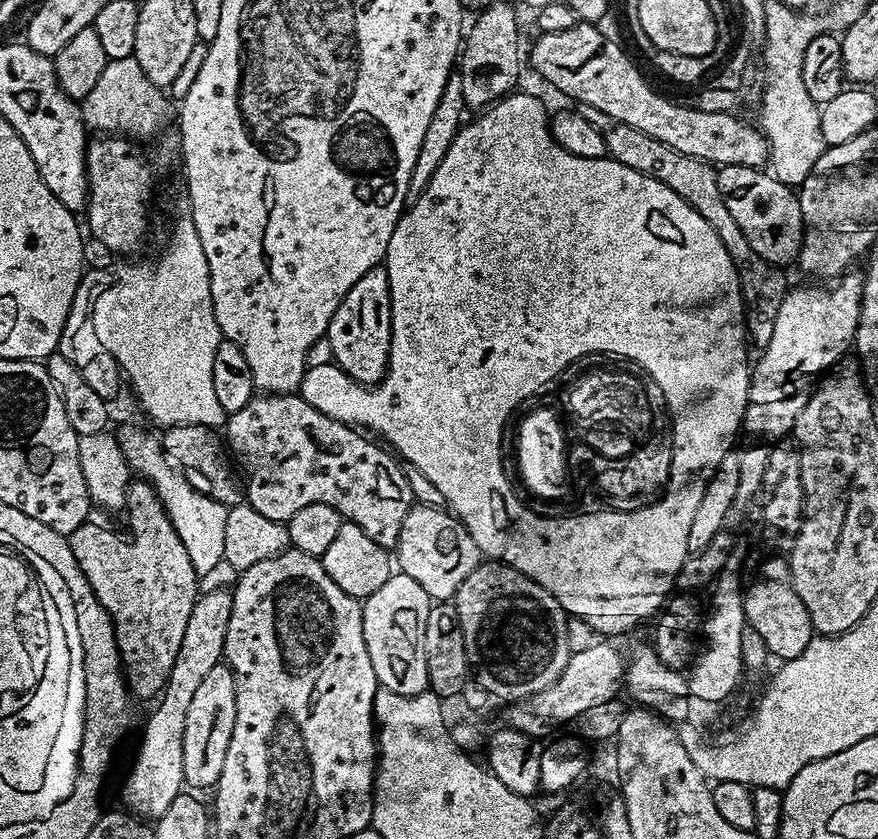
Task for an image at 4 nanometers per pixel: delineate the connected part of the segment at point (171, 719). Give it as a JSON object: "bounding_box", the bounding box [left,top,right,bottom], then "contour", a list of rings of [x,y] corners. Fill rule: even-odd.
{"bounding_box":[122,589,232,819],"contour":[[[229,589],[201,593],[191,608],[170,678],[164,684],[158,706],[146,722],[140,748],[122,790],[124,806],[141,819],[159,819],[168,810],[172,800],[183,791],[182,737],[187,707],[207,672],[223,659],[226,627],[229,626],[232,608],[232,593]]]}

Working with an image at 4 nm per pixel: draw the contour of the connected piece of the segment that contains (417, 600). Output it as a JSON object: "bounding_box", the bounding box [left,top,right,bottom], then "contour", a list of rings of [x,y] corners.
{"bounding_box":[362,571,434,696],"contour":[[[402,571],[392,575],[380,589],[374,590],[363,601],[362,634],[366,638],[366,650],[370,654],[370,666],[374,666],[376,683],[381,689],[416,696],[428,688],[426,666],[426,618],[434,601],[431,596]]]}

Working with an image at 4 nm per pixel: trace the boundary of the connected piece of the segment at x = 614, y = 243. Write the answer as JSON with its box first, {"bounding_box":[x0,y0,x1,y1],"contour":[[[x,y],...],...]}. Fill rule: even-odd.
{"bounding_box":[298,90,750,638],"contour":[[[521,90],[513,91],[507,96],[503,96],[501,100],[496,101],[495,104],[487,105],[479,113],[480,116],[477,120],[472,120],[461,127],[460,133],[454,138],[454,142],[450,142],[450,150],[446,150],[446,158],[442,158],[442,163],[438,166],[438,170],[434,170],[434,174],[430,178],[430,182],[426,182],[426,190],[422,190],[422,194],[418,194],[416,200],[411,201],[405,207],[404,211],[400,214],[400,221],[394,226],[394,234],[390,234],[390,242],[388,243],[388,253],[385,254],[382,264],[388,270],[388,281],[390,282],[390,298],[392,299],[392,337],[390,338],[390,358],[388,359],[388,369],[380,383],[371,386],[357,384],[355,380],[351,380],[343,370],[337,368],[335,363],[327,362],[328,364],[313,363],[311,367],[305,371],[302,382],[298,389],[299,396],[306,401],[310,406],[314,406],[314,410],[318,410],[322,414],[326,414],[330,418],[334,418],[338,422],[347,424],[349,426],[359,426],[361,429],[367,430],[369,433],[377,432],[381,436],[381,441],[387,442],[407,463],[414,465],[418,470],[422,470],[422,474],[426,474],[426,478],[430,478],[430,482],[434,482],[434,486],[438,486],[438,490],[442,490],[447,507],[458,517],[461,524],[468,529],[468,533],[474,538],[474,542],[480,547],[481,553],[485,557],[491,558],[493,561],[501,564],[508,564],[512,568],[516,568],[522,574],[529,576],[534,582],[538,582],[550,594],[554,594],[554,598],[564,608],[569,616],[577,616],[582,618],[591,626],[601,637],[604,638],[620,638],[627,628],[632,628],[635,624],[640,624],[644,619],[655,617],[661,611],[662,605],[665,603],[666,597],[673,591],[674,585],[677,583],[680,567],[688,559],[690,553],[688,551],[688,535],[690,534],[690,521],[694,518],[694,510],[698,506],[698,502],[704,493],[704,484],[701,481],[696,481],[696,475],[699,472],[703,474],[711,473],[712,469],[720,463],[725,452],[729,451],[732,440],[732,435],[737,431],[738,433],[742,428],[742,421],[744,418],[744,409],[748,407],[748,386],[750,383],[750,360],[748,364],[748,352],[744,349],[744,342],[746,343],[745,331],[745,311],[744,311],[744,298],[740,294],[740,279],[736,273],[734,262],[730,258],[730,254],[726,254],[726,246],[722,246],[722,238],[718,238],[718,234],[714,234],[714,226],[710,226],[710,222],[706,222],[706,218],[702,218],[702,214],[698,214],[698,210],[694,210],[689,206],[683,198],[678,194],[674,194],[674,190],[670,190],[670,186],[662,186],[662,182],[658,182],[654,178],[650,178],[646,174],[642,174],[638,170],[630,170],[630,166],[622,166],[616,160],[605,158],[603,160],[587,160],[586,158],[578,158],[574,154],[567,152],[562,146],[558,146],[558,142],[552,136],[550,127],[550,112],[549,109],[544,109],[544,104],[536,96],[531,96],[528,92],[520,92]],[[560,356],[570,356],[570,358],[602,358],[602,370],[606,368],[608,360],[610,362],[638,362],[640,368],[644,368],[646,373],[651,373],[654,377],[654,382],[658,385],[663,385],[662,394],[666,394],[666,402],[668,403],[667,411],[670,413],[672,422],[672,431],[674,433],[672,438],[672,479],[663,495],[661,500],[652,505],[650,510],[641,510],[638,512],[603,512],[602,514],[581,514],[581,506],[566,506],[562,502],[542,502],[540,506],[530,506],[524,502],[524,498],[514,490],[512,480],[506,478],[506,474],[502,472],[504,464],[508,462],[508,452],[498,452],[495,445],[495,431],[498,430],[498,418],[506,406],[511,406],[514,403],[514,398],[527,395],[527,392],[538,382],[548,380],[546,372],[552,372],[552,364],[560,364]],[[544,520],[548,520],[548,528],[552,531],[552,536],[556,540],[560,540],[560,544],[564,548],[572,548],[576,544],[576,528],[580,532],[584,532],[584,544],[588,548],[596,548],[601,544],[606,551],[612,552],[592,552],[589,556],[584,556],[579,560],[578,557],[572,556],[569,560],[544,560]]]}

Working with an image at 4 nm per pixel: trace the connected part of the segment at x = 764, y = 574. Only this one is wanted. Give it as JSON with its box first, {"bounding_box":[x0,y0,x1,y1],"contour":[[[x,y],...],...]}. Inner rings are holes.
{"bounding_box":[744,557,814,661],"contour":[[[785,557],[770,558],[760,568],[758,578],[749,585],[748,595],[744,598],[744,617],[747,625],[759,634],[764,642],[765,651],[772,657],[778,657],[779,661],[789,660],[790,658],[800,657],[803,650],[811,642],[814,635],[814,629],[810,622],[809,611],[803,605],[797,591],[794,590],[793,578],[790,574],[789,564]]]}

